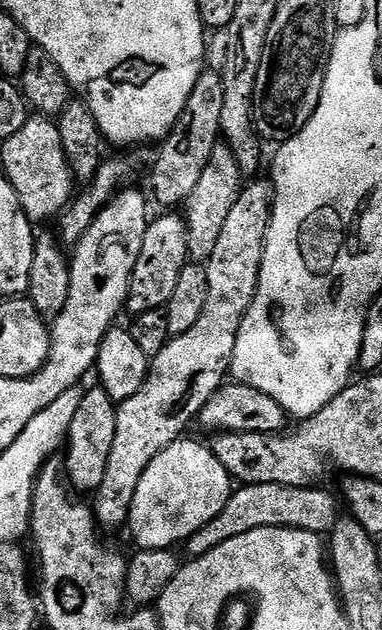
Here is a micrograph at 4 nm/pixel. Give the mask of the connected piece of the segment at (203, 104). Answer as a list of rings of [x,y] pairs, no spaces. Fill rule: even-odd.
[[[205,71],[201,73],[198,83],[194,83],[194,91],[190,91],[190,99],[186,99],[186,107],[182,111],[182,115],[178,119],[178,123],[172,128],[172,132],[164,138],[162,144],[159,146],[160,154],[156,157],[156,162],[152,165],[152,193],[151,196],[154,198],[156,196],[156,201],[160,205],[180,205],[183,206],[187,202],[189,195],[194,191],[194,186],[198,184],[198,179],[202,179],[202,175],[206,171],[206,163],[210,163],[210,154],[214,152],[214,147],[221,140],[222,134],[220,131],[220,123],[222,121],[222,79],[220,78],[220,73],[216,71]]]

